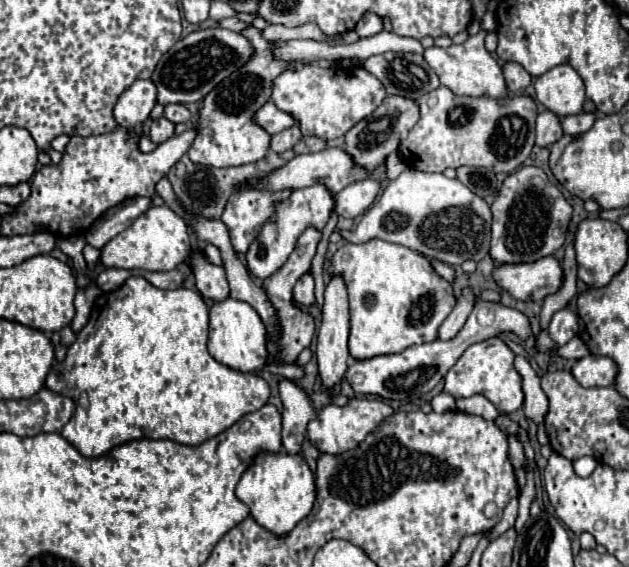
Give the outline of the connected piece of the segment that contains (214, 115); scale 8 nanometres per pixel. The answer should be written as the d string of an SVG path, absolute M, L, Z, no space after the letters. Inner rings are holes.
M254 25L240 31L240 35L250 41L252 55L246 65L226 77L204 97L196 123L196 137L188 149L188 157L192 163L210 167L238 167L264 159L270 149L272 135L254 121L254 115L262 105L266 105L266 101L272 99L272 87L276 77L286 69L294 69L296 63L274 57L274 45L264 39L262 31Z

